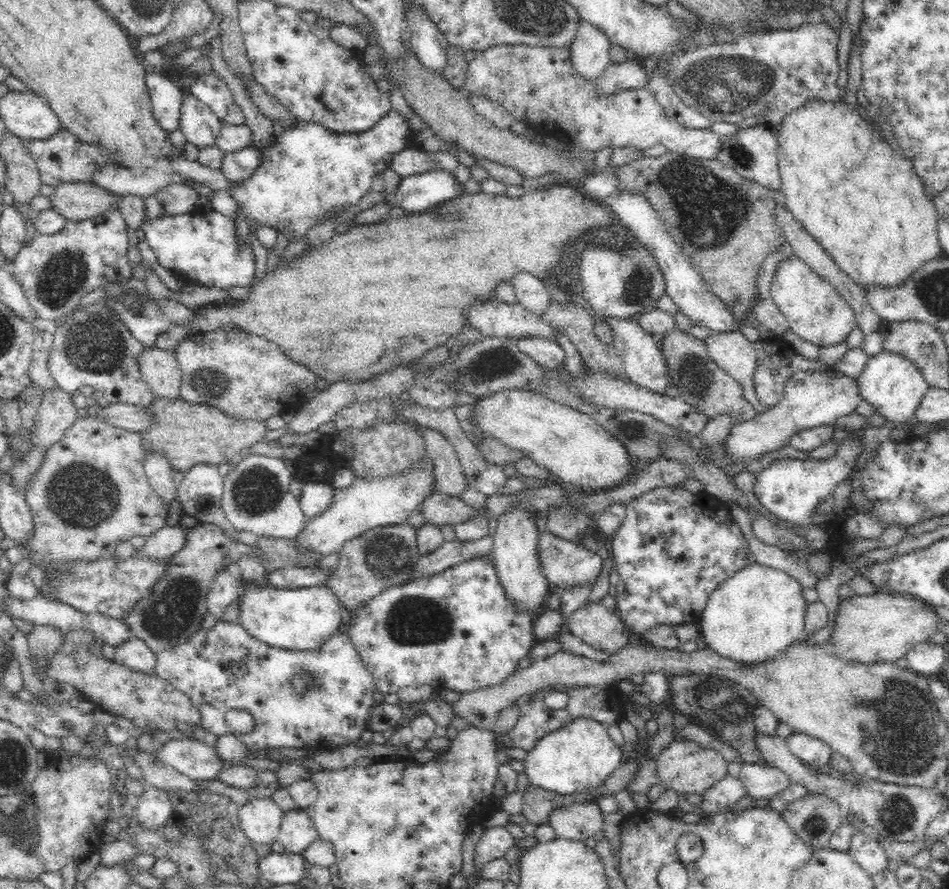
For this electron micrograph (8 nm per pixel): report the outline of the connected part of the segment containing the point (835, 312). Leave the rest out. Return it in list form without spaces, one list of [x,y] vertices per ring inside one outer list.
[[[795,255],[778,263],[770,294],[776,306],[788,319],[789,328],[794,334],[819,348],[846,342],[850,332],[857,328],[854,311],[846,304],[842,295]]]

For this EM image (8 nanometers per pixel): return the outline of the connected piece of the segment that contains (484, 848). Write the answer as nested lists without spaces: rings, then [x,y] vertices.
[[[496,826],[484,831],[476,844],[474,867],[479,872],[488,862],[505,856],[505,853],[515,846],[515,839],[505,827]]]

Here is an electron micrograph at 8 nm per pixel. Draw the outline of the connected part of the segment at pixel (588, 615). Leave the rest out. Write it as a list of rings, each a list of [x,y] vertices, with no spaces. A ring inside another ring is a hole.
[[[589,600],[567,619],[566,625],[574,636],[582,639],[592,648],[606,652],[609,655],[618,652],[633,636],[633,633],[622,623],[620,617],[618,617],[615,608],[609,609],[600,605],[598,602]]]

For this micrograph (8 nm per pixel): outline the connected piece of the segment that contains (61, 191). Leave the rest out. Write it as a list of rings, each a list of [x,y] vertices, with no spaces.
[[[91,181],[57,184],[49,197],[52,210],[58,212],[65,220],[76,222],[94,218],[108,209],[119,208],[119,198],[120,196],[110,194],[107,190],[96,186]]]

